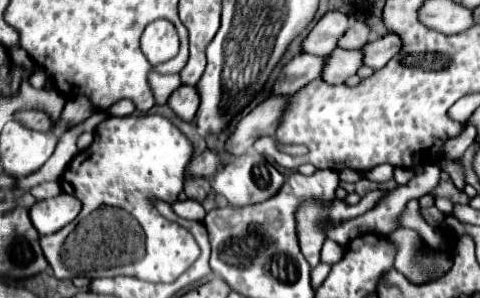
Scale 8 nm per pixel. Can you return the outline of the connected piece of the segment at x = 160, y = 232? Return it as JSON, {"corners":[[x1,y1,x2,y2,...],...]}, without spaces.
{"corners":[[161,114,110,116,109,120,101,122,95,130,93,144,79,152,61,176,63,191,81,200,81,214,73,224,57,232,57,236,41,238,41,248,53,270,53,276,59,280,71,280,75,276,93,280,121,274,149,282,177,280,199,258,199,246,185,228,169,222,157,210,153,210,147,198,159,198,165,202,177,200,177,194,183,190,183,172,191,152,191,142]]}

